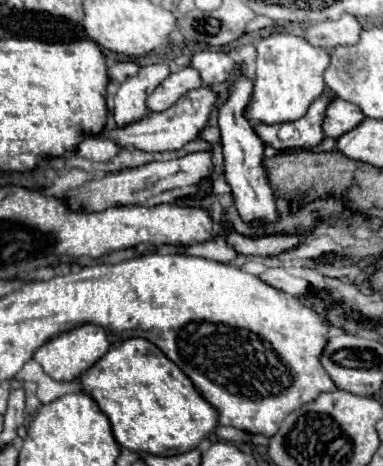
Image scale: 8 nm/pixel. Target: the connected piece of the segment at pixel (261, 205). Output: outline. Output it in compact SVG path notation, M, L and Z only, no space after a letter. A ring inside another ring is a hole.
M240 72L232 84L228 100L218 108L218 128L222 134L222 154L224 154L224 176L226 182L232 186L232 194L236 200L236 208L244 222L250 220L276 220L276 204L274 204L274 192L268 184L268 176L264 170L264 144L250 128L248 120L244 118L244 108L250 102L252 94L252 80Z

